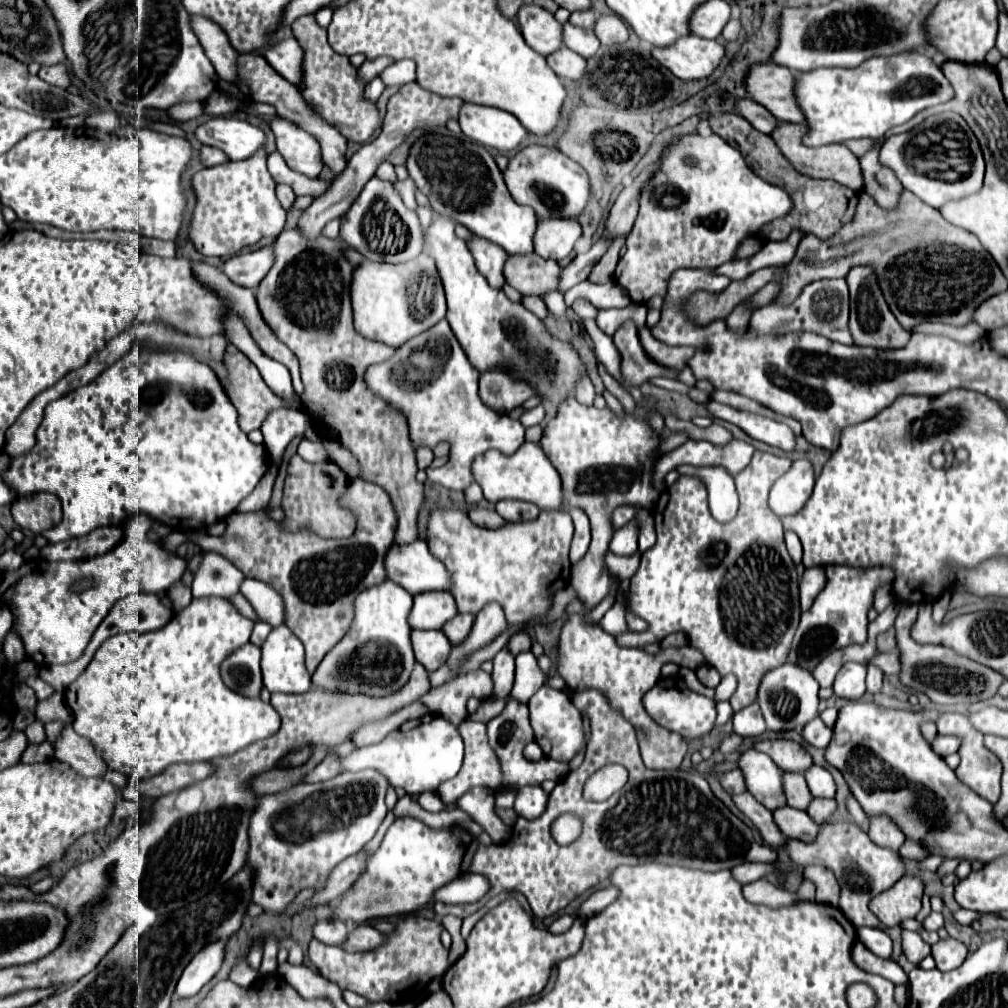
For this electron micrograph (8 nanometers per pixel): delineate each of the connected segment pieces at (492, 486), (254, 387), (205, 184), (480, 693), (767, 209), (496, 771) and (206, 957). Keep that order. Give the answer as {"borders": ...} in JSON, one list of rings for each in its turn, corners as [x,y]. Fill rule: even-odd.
{"borders":[[[[525,442],[515,454],[505,456],[499,450],[489,450],[473,460],[473,476],[481,486],[485,500],[499,502],[505,498],[537,504],[541,510],[561,510],[561,478],[539,444]]],[[[231,344],[227,346],[227,352],[225,352],[225,366],[227,366],[227,372],[229,372],[229,386],[225,388],[227,396],[231,398],[233,406],[237,408],[239,412],[239,426],[243,432],[251,432],[251,430],[257,430],[261,428],[261,424],[265,422],[265,418],[277,410],[277,408],[287,408],[285,402],[281,398],[277,398],[277,394],[273,394],[270,388],[263,382],[259,370],[255,370],[255,366],[251,366],[249,358],[243,356],[237,348],[233,348]]],[[[261,148],[257,154],[243,162],[225,162],[213,168],[203,168],[191,178],[191,186],[195,190],[195,210],[191,214],[189,238],[197,252],[203,256],[231,256],[241,252],[247,246],[257,244],[261,238],[277,238],[285,226],[285,208],[279,204],[275,196],[275,182],[267,170],[267,152]]],[[[478,670],[461,674],[455,680],[443,684],[441,688],[435,688],[427,692],[421,702],[431,708],[431,712],[441,714],[447,722],[453,722],[459,726],[467,718],[467,700],[471,696],[480,700],[488,697],[493,690],[491,674]]],[[[679,134],[665,146],[655,174],[645,182],[639,198],[639,214],[631,234],[625,240],[627,252],[617,264],[615,280],[627,288],[635,304],[647,304],[655,294],[667,294],[669,276],[679,268],[717,268],[733,260],[741,240],[761,236],[759,228],[775,218],[783,218],[793,208],[791,198],[779,186],[761,180],[743,160],[741,152],[731,148],[717,134]]],[[[465,720],[457,730],[465,742],[465,760],[463,760],[459,774],[453,780],[443,782],[441,790],[437,792],[439,798],[443,800],[443,804],[447,804],[447,806],[457,802],[457,798],[461,798],[461,794],[465,794],[465,790],[471,790],[473,786],[489,786],[493,792],[503,790],[504,787],[501,764],[497,764],[497,756],[493,754],[493,748],[489,746],[489,740],[487,740],[487,726],[481,722],[467,722]]],[[[213,942],[211,946],[205,946],[201,954],[195,954],[189,962],[189,966],[183,970],[179,982],[177,982],[177,996],[189,998],[195,996],[221,968],[225,958],[225,942]]]]}

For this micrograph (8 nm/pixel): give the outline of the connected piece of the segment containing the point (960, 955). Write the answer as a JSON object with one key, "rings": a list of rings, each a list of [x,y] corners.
{"rings":[[[945,938],[931,946],[931,956],[937,962],[937,970],[949,972],[953,968],[959,968],[965,962],[967,946],[955,938]]]}

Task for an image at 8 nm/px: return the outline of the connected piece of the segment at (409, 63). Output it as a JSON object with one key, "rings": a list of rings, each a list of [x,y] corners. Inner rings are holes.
{"rings":[[[399,60],[391,66],[387,66],[379,76],[385,86],[405,86],[415,80],[415,62],[413,60]]]}

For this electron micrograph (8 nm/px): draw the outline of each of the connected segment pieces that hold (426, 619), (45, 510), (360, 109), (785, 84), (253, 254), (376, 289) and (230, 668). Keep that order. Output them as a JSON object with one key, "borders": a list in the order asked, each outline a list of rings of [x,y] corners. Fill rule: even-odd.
{"borders":[[[[445,590],[413,596],[413,608],[409,612],[409,626],[419,630],[441,630],[443,624],[457,614],[453,596]]],[[[33,494],[13,502],[13,518],[19,528],[41,534],[61,522],[61,504],[53,494]]],[[[301,16],[293,24],[293,36],[301,44],[305,52],[303,60],[303,84],[299,92],[309,102],[309,106],[325,120],[357,120],[357,136],[371,136],[383,122],[377,114],[377,106],[363,100],[365,84],[357,78],[357,68],[351,66],[347,56],[335,54],[335,50],[327,42],[327,30],[317,26],[315,16]]],[[[773,62],[753,66],[753,70],[749,70],[745,86],[749,90],[749,96],[755,102],[763,104],[777,120],[805,124],[805,116],[793,96],[795,74],[789,68],[777,66]]],[[[263,246],[259,250],[243,252],[239,256],[229,258],[221,266],[221,270],[233,284],[245,288],[257,288],[271,266],[273,266],[273,248]]],[[[421,254],[417,260],[411,262],[403,262],[403,264],[387,264],[387,262],[365,262],[361,266],[357,266],[353,270],[353,286],[351,286],[351,306],[353,306],[353,322],[355,322],[355,330],[371,340],[381,340],[387,346],[399,348],[401,344],[405,344],[409,338],[429,330],[431,326],[435,326],[439,320],[445,318],[445,294],[443,294],[443,286],[435,268],[435,262]],[[421,276],[431,282],[431,290],[427,290],[429,294],[429,310],[425,312],[425,316],[415,318],[411,312],[411,304],[409,304],[409,296],[407,296],[407,288],[413,282],[419,282]]],[[[251,642],[233,650],[219,666],[225,686],[243,696],[257,698],[263,686],[259,660],[261,660],[261,650]]]]}

